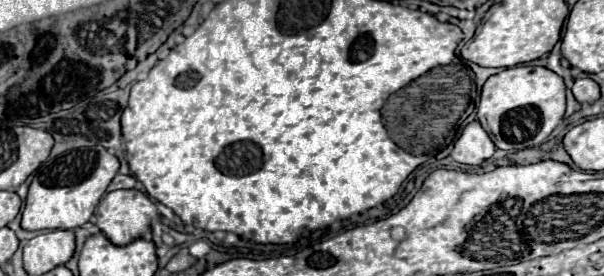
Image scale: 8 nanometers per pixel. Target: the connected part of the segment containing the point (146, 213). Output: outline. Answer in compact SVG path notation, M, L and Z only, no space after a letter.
M125 189L107 193L97 211L95 225L117 247L145 237L153 219L157 219L157 205L141 191Z

